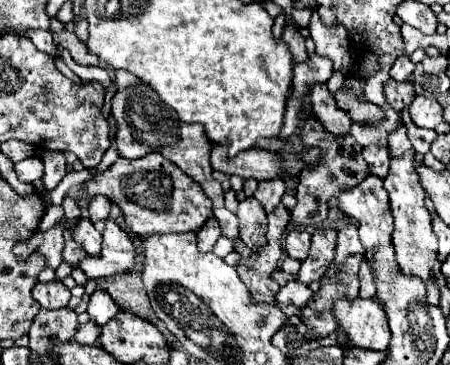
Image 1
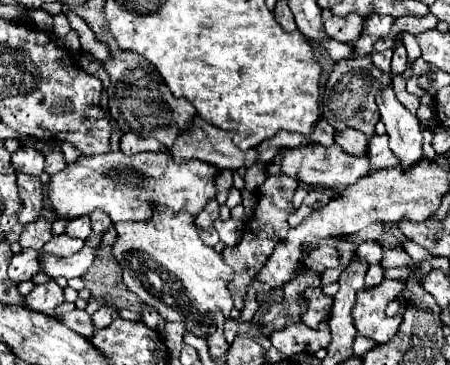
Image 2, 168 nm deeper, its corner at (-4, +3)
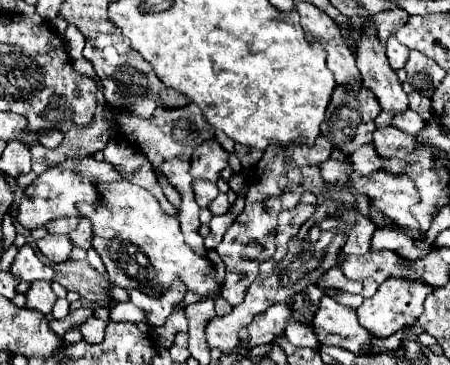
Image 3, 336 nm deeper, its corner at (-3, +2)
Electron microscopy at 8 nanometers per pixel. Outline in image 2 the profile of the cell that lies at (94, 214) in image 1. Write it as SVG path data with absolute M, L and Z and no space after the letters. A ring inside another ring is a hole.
M93 212L89 218L91 218L91 228L95 232L105 232L111 224L111 220L109 220L109 216L105 216L105 212Z

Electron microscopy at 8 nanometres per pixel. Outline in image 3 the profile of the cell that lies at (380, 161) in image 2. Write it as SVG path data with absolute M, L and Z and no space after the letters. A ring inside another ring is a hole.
M382 127L374 133L374 147L382 157L408 157L414 151L416 137L404 131L398 131L396 127Z

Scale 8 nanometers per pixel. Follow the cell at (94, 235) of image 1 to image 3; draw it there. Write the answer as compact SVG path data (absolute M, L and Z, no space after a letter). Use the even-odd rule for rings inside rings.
M60 217L60 219L56 219L56 221L50 221L50 223L46 225L46 231L48 231L48 233L68 235L68 233L72 233L72 231L76 229L76 225L78 225L78 219L76 219L76 217Z

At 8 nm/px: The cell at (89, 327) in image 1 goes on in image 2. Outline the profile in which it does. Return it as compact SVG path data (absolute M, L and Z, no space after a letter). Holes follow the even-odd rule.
M101 306L91 318L93 318L93 330L97 332L97 330L101 330L101 328L107 328L111 322L113 322L113 316L115 316L115 312L111 310L111 308L105 308L105 306Z

